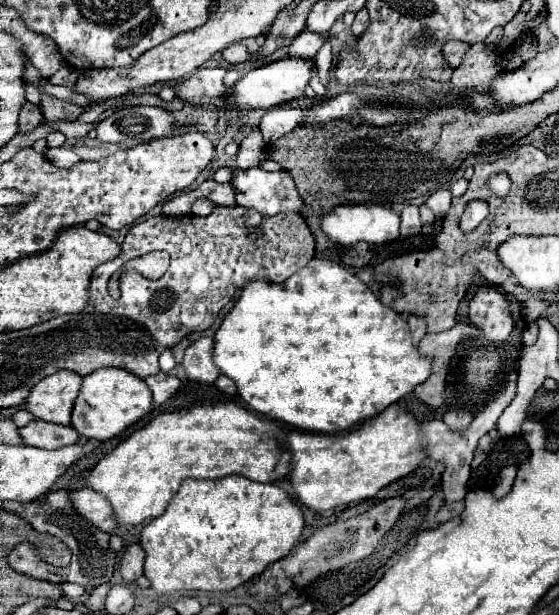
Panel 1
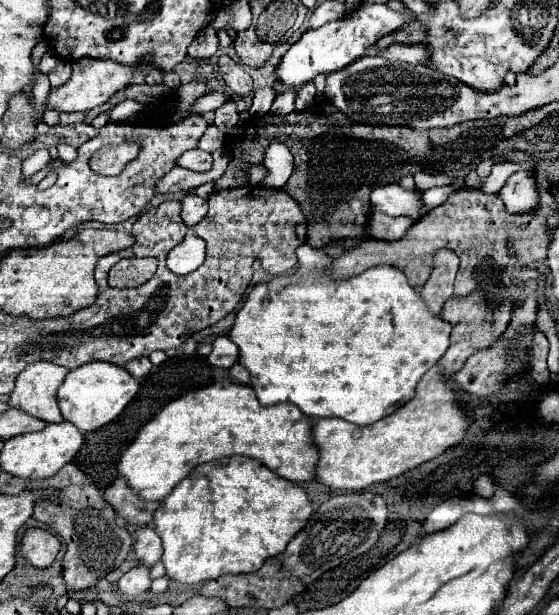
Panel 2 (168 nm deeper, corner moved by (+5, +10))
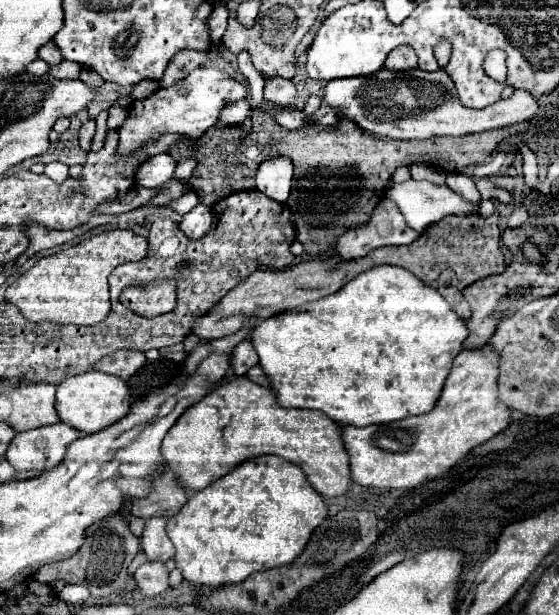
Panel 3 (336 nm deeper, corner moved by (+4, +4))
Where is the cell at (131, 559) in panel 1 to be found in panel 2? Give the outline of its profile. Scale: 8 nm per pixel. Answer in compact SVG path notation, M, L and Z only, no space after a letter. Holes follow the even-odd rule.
M141 526L135 532L133 552L139 558L139 562L145 564L145 566L153 566L155 562L159 562L161 560L161 554L163 554L159 534L151 526Z

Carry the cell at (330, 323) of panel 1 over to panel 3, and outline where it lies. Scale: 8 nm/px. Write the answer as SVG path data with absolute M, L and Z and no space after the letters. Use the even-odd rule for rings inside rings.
M384 264L384 266L376 266L376 268L366 270L364 274L356 276L354 280L344 284L338 292L334 292L334 294L330 294L326 298L302 304L296 310L286 310L282 314L274 314L274 316L262 320L252 330L250 342L252 342L252 346L254 346L256 354L258 354L258 360L260 360L258 364L266 372L270 388L272 388L272 392L276 396L276 402L280 406L284 406L284 408L320 410L320 412L324 412L328 418L332 418L338 424L364 428L364 426L370 426L370 424L388 424L388 422L394 422L394 420L402 420L402 418L408 418L408 416L414 416L414 414L428 412L436 404L436 400L440 396L440 390L442 390L442 384L444 384L444 380L446 380L446 376L448 376L448 372L452 368L452 360L462 350L462 342L464 342L466 336L468 336L468 328L466 328L464 320L448 306L448 302L436 292L436 288L422 284L418 278L414 278L414 274L406 272L400 266L386 266Z

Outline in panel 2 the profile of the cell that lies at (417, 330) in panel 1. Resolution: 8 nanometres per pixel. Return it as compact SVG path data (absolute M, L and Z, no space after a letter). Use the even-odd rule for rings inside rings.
M441 250L435 256L433 274L421 288L431 314L441 314L443 304L453 296L453 280L459 268L459 258L451 250Z

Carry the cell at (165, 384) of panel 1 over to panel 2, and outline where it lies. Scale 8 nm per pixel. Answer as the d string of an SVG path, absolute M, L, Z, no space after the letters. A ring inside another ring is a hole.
M133 358L133 360L129 360L127 364L125 364L125 370L129 370L129 374L133 376L133 378L143 378L149 370L153 368L153 364L149 362L149 358Z

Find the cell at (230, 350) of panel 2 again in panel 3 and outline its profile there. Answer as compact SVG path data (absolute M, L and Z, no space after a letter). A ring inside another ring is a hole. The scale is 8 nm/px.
M242 340L234 350L232 350L232 356L230 356L230 366L234 370L234 374L242 376L246 374L254 364L258 364L258 358L256 358L256 352L250 344L250 340Z

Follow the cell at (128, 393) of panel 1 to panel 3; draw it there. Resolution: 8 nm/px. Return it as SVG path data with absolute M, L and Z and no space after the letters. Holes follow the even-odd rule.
M90 370L82 376L72 376L56 388L56 412L60 420L86 434L96 434L122 420L130 412L130 404L132 398L126 382L98 370Z

